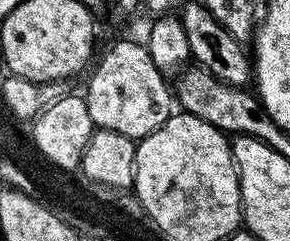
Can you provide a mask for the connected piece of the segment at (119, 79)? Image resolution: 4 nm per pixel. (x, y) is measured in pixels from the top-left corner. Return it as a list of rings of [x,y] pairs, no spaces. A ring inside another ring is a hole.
[[[122,39],[112,44],[100,59],[101,55],[97,60],[98,68],[96,63],[89,72],[90,84],[84,90],[88,113],[95,128],[124,133],[124,137],[135,141],[160,129],[172,114],[172,87],[166,84],[167,76],[154,64],[146,46]]]

